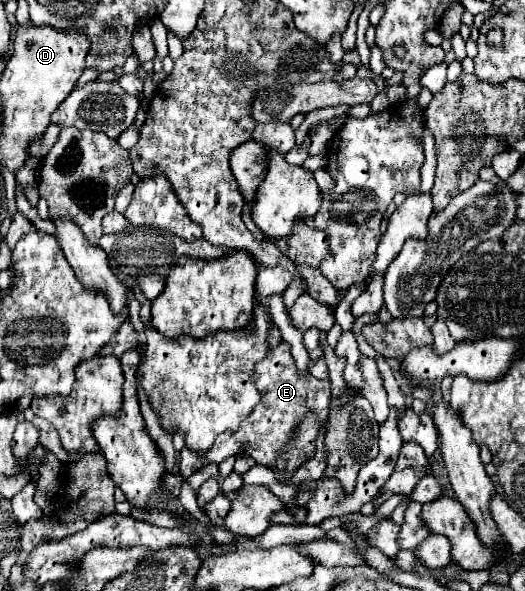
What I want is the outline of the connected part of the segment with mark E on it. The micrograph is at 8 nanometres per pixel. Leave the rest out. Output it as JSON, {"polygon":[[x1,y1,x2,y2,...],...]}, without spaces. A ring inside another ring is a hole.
{"polygon":[[281,342,277,348,273,348,267,358,257,362,253,382,257,390,261,390,261,402,253,408,253,412,241,422,239,430,235,432,225,432,215,440,211,450,205,454,197,452,181,452,179,454,179,472,183,478,189,478,193,472,197,472,205,464,219,464,221,460,229,456,239,456,239,454,249,454,257,464,275,466,275,454,283,450,283,442,287,442,287,434,291,434,289,428,297,426,299,418,307,414,307,410,315,410,321,418,327,418,329,414,329,400,331,400,331,384,327,380,317,380,309,374,301,376,299,372,289,372,289,364,293,362,293,356,289,352,289,344]]}

